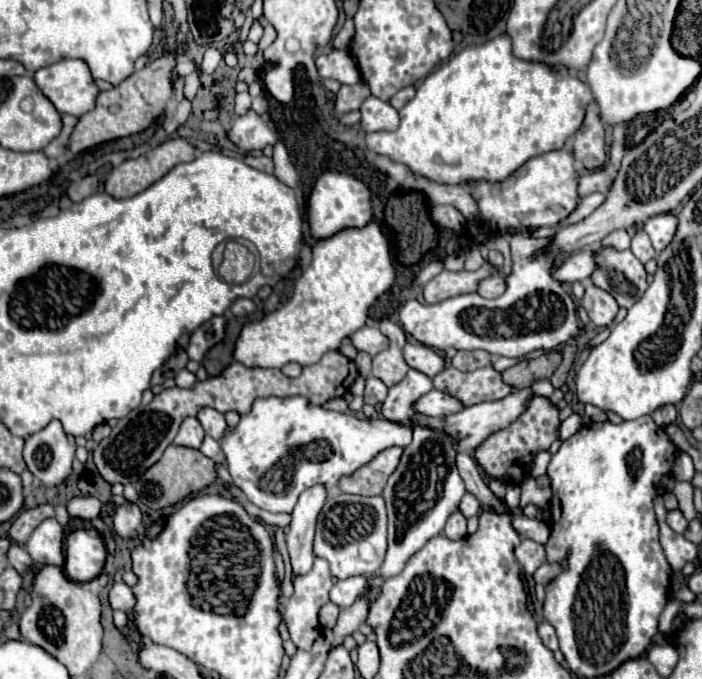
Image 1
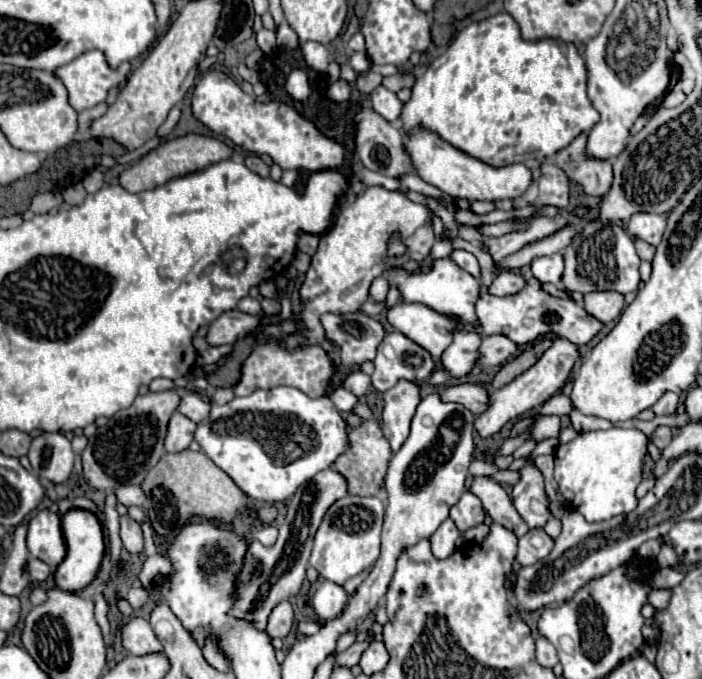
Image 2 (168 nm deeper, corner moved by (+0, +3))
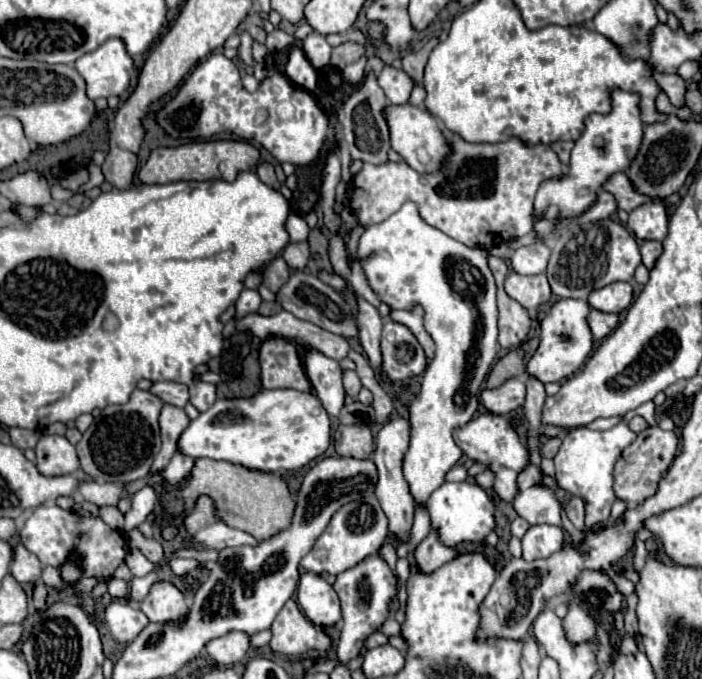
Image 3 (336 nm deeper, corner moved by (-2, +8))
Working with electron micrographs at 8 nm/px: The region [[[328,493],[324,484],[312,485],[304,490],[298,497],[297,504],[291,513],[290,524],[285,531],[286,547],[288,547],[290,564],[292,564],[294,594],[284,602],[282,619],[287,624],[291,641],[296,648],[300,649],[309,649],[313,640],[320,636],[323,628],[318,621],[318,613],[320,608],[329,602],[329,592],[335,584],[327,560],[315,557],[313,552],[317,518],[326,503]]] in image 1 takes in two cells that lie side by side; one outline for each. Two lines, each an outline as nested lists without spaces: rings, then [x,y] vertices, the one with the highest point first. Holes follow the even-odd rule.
[[[324,484],[312,485],[300,494],[292,510],[285,535],[293,577],[306,574],[312,569],[317,518],[326,503],[328,493]]]
[[[317,557],[314,559],[310,572],[293,577],[294,594],[284,602],[282,619],[287,624],[289,636],[296,648],[309,649],[313,640],[320,636],[323,628],[318,621],[318,613],[320,608],[329,602],[329,592],[333,584],[335,584],[335,580],[332,577],[327,560]]]

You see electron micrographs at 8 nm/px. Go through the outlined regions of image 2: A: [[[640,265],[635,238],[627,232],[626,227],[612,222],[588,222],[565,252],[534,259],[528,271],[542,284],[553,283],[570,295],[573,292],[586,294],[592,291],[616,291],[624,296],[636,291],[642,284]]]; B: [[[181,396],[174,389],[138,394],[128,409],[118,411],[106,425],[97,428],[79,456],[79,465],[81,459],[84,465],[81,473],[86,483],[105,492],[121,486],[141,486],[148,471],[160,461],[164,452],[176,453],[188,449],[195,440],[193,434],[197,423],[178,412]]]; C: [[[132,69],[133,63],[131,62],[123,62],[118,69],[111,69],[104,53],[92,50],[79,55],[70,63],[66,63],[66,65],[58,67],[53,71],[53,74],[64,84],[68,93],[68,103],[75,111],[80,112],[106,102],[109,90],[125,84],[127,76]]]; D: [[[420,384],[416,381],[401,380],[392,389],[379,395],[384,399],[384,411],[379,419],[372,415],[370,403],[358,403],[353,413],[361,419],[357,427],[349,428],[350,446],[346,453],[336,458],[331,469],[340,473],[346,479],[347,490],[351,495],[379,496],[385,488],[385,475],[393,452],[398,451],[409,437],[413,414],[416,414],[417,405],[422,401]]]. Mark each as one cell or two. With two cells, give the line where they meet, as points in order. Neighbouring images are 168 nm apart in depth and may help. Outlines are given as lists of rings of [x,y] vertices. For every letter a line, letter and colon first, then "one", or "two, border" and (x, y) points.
A: two, border (563, 253), (564, 265), (563, 273), (560, 277), (562, 286)
B: two, border (177, 410), (167, 422), (164, 439), (165, 451)
C: one
D: two, border (379, 418), (383, 436), (393, 451)

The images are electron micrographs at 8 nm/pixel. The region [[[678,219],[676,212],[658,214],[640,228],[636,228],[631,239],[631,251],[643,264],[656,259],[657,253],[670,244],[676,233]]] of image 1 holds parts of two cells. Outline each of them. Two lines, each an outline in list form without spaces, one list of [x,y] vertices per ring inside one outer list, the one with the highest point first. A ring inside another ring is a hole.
[[[676,212],[658,214],[642,225],[642,229],[648,234],[652,246],[657,253],[664,250],[670,244],[676,233],[678,219]]]
[[[642,227],[636,228],[634,231],[636,231],[636,234],[633,232],[631,239],[631,251],[634,253],[634,256],[643,264],[656,259],[657,252],[654,250],[648,234],[643,231]]]

